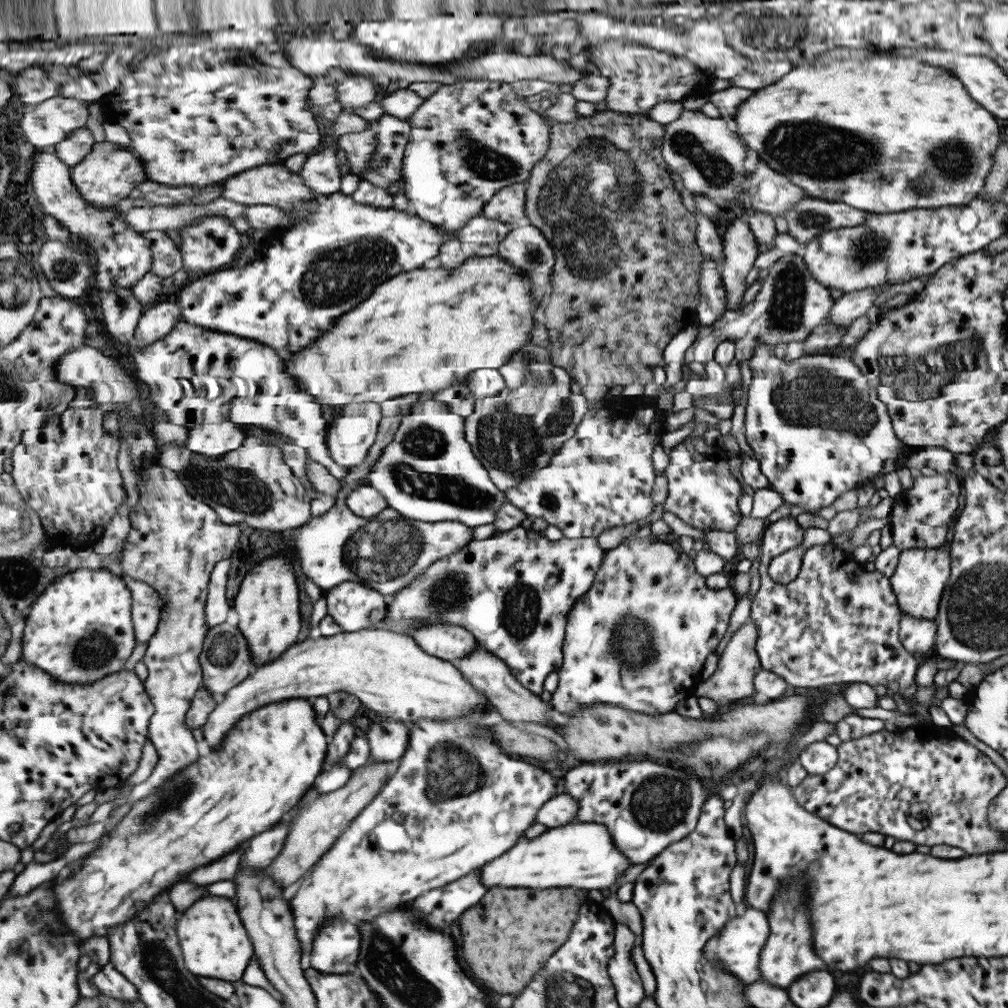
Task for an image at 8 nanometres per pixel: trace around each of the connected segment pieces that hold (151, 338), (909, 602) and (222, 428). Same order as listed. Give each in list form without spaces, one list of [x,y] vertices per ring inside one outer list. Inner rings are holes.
[[[164,302],[150,308],[139,319],[134,336],[134,347],[145,348],[165,338],[183,317],[177,303]]]
[[[943,544],[935,548],[908,548],[900,551],[888,581],[903,617],[932,620],[937,614],[938,602],[949,575],[950,556]]]
[[[233,421],[203,423],[188,430],[186,447],[205,456],[218,459],[220,456],[238,449],[249,430]]]

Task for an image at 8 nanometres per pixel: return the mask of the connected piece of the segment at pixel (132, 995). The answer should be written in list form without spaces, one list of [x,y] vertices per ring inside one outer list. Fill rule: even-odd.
[[[113,963],[102,966],[100,970],[101,972],[95,976],[95,984],[103,994],[129,1002],[140,999],[138,987]]]

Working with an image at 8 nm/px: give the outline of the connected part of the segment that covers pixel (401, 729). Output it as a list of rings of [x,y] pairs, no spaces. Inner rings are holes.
[[[379,719],[367,732],[369,761],[397,762],[407,749],[409,732],[399,721]]]

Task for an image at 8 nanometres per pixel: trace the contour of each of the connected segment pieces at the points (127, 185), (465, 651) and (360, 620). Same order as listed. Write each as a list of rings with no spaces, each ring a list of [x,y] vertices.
[[[99,142],[94,146],[93,152],[90,152],[77,166],[73,167],[72,179],[77,185],[79,192],[86,198],[86,201],[103,208],[113,206],[117,200],[123,200],[135,194],[142,182],[148,180],[147,163],[138,157],[136,151],[122,149],[114,142]]]
[[[419,625],[409,635],[423,652],[449,662],[468,655],[477,645],[475,638],[457,625]]]
[[[345,581],[325,591],[326,613],[345,631],[355,632],[361,629],[377,628],[384,620],[386,607],[383,595],[358,582]]]

